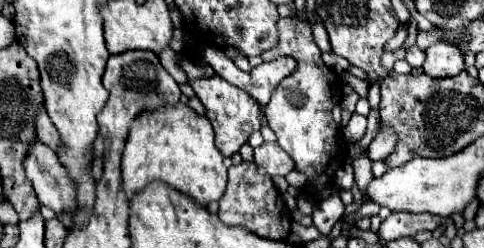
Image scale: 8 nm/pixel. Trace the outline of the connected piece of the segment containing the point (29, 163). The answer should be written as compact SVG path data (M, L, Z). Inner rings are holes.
M38 138L24 158L24 172L34 184L40 204L52 208L56 214L76 208L74 184L66 168L58 162L56 152L46 144L40 144Z

